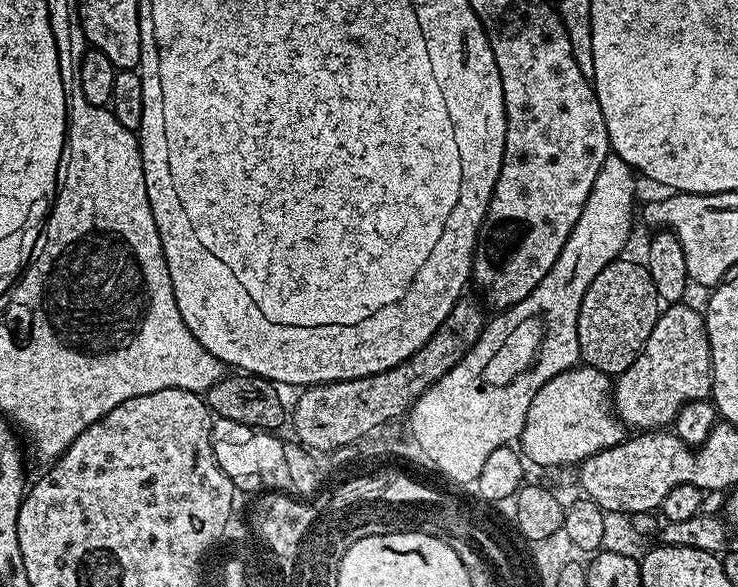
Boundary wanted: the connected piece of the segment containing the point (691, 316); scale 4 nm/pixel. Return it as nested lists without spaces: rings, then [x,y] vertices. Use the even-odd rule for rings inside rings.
[[[681,302],[669,304],[661,311],[636,361],[615,377],[610,400],[617,417],[629,429],[664,430],[675,421],[682,406],[709,399],[711,394],[712,355],[704,317],[699,307],[691,308],[688,302]]]

